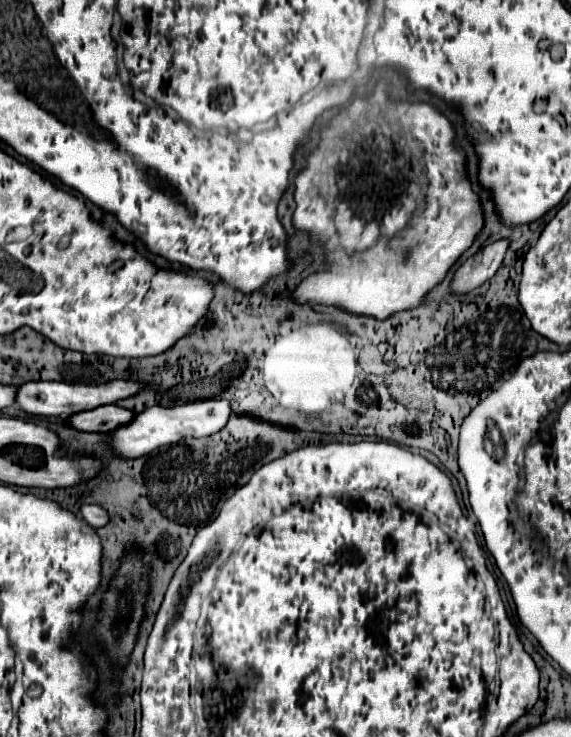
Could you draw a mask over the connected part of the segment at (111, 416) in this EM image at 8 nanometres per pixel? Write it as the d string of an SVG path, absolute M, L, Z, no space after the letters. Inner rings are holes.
M111 404L111 406L99 406L93 410L71 414L71 418L67 418L65 424L83 432L111 432L117 426L131 422L131 418L133 414L129 410Z

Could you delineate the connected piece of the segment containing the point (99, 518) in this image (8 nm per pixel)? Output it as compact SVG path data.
M83 504L79 512L81 512L83 522L85 522L85 524L89 524L89 526L93 526L93 528L101 528L101 526L105 526L105 524L107 524L107 520L109 520L107 512L105 512L101 506Z

